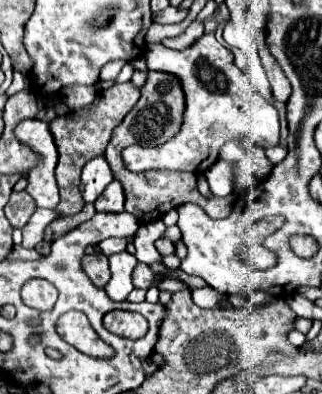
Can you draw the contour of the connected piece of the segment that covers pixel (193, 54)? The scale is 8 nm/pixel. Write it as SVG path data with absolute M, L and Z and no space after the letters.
M205 33L201 39L197 39L191 47L183 51L167 49L161 43L149 43L145 49L147 67L153 71L165 71L173 73L181 79L181 85L185 87L185 119L181 125L181 131L173 137L173 141L163 143L159 147L127 147L123 151L125 167L133 171L149 171L149 169L167 169L167 171L191 171L191 173L203 173L207 171L217 159L219 149L225 148L223 157L227 161L233 161L237 168L234 168L234 194L235 197L245 190L256 187L261 181L253 183L253 159L247 157L243 149L243 141L255 141L259 147L267 149L279 143L279 115L271 101L263 99L257 89L249 83L249 77L233 63L233 55L227 47L217 43L213 33Z

